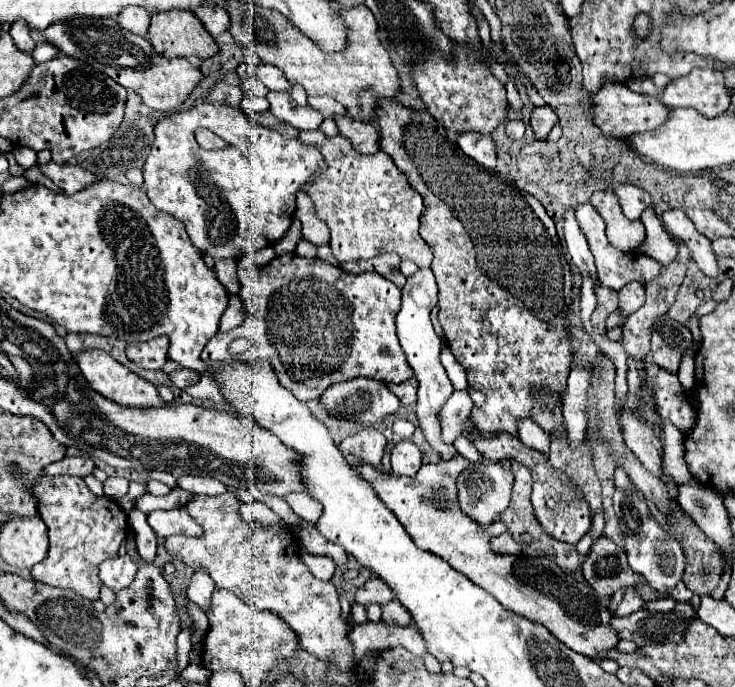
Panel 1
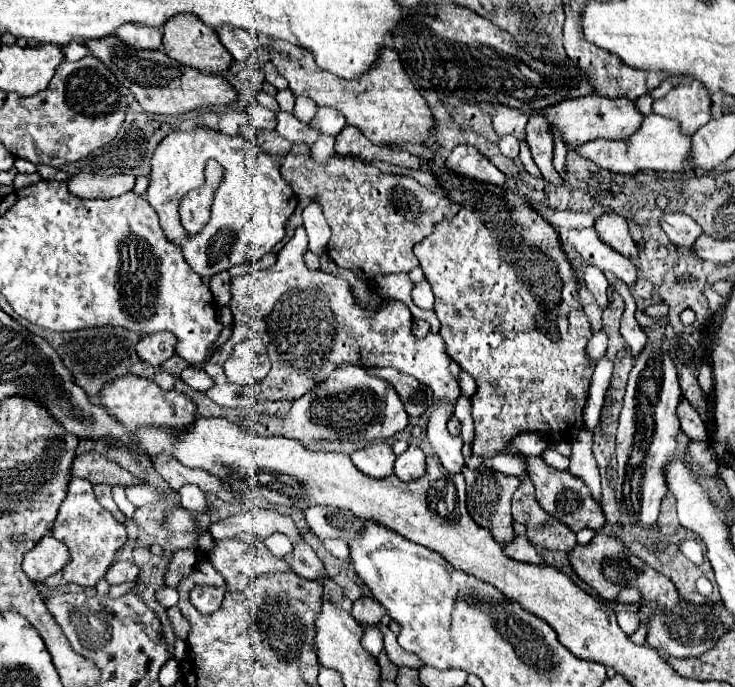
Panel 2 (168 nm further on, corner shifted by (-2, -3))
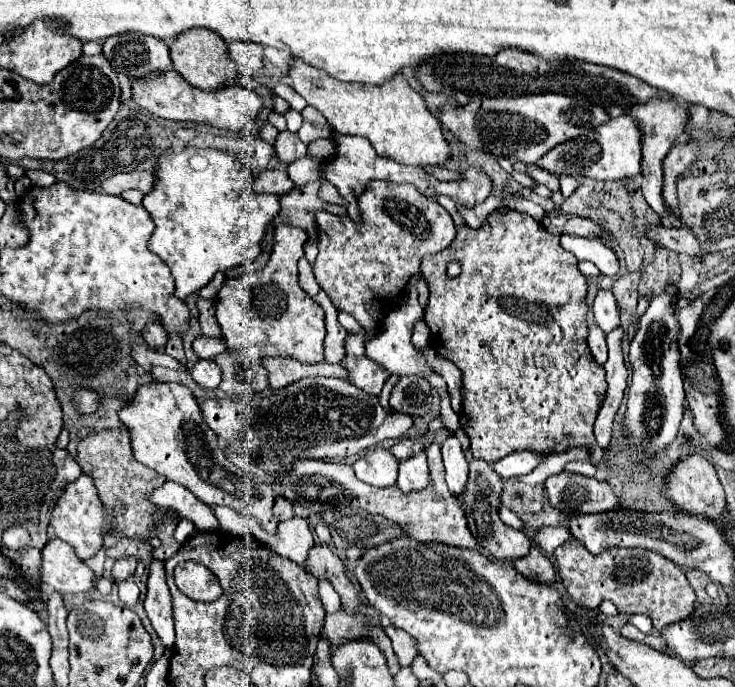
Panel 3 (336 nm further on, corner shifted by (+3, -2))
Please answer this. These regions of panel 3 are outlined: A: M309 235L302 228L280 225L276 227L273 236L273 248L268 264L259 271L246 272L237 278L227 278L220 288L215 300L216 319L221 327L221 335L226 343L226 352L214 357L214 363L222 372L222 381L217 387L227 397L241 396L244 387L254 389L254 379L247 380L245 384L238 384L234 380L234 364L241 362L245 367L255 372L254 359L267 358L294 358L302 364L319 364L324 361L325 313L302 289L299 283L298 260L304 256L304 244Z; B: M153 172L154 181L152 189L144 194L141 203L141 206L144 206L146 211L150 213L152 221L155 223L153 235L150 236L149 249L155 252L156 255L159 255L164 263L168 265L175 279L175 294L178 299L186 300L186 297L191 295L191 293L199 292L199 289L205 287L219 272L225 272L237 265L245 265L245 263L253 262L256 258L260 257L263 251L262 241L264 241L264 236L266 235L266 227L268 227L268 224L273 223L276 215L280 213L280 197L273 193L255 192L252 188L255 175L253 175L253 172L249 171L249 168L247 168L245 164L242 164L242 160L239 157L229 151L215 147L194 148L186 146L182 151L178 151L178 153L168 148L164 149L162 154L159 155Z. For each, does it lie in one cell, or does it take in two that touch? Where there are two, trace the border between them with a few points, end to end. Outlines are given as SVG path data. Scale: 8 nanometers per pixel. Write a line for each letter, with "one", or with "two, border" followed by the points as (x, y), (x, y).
A: one
B: one

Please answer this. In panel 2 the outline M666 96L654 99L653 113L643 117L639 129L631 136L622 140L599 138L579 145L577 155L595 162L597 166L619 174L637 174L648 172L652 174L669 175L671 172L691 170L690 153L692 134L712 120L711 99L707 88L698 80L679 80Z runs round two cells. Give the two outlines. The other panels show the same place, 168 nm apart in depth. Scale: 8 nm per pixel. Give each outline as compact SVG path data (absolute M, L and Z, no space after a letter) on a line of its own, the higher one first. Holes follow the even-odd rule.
M679 80L666 96L654 99L653 113L680 124L681 132L692 136L699 128L712 120L711 99L707 88L698 80Z
M650 113L643 117L639 129L631 136L622 140L603 138L591 140L579 145L575 152L609 172L628 175L637 174L637 172L669 175L671 172L684 173L693 168L690 164L691 144L691 136L681 132L677 120Z

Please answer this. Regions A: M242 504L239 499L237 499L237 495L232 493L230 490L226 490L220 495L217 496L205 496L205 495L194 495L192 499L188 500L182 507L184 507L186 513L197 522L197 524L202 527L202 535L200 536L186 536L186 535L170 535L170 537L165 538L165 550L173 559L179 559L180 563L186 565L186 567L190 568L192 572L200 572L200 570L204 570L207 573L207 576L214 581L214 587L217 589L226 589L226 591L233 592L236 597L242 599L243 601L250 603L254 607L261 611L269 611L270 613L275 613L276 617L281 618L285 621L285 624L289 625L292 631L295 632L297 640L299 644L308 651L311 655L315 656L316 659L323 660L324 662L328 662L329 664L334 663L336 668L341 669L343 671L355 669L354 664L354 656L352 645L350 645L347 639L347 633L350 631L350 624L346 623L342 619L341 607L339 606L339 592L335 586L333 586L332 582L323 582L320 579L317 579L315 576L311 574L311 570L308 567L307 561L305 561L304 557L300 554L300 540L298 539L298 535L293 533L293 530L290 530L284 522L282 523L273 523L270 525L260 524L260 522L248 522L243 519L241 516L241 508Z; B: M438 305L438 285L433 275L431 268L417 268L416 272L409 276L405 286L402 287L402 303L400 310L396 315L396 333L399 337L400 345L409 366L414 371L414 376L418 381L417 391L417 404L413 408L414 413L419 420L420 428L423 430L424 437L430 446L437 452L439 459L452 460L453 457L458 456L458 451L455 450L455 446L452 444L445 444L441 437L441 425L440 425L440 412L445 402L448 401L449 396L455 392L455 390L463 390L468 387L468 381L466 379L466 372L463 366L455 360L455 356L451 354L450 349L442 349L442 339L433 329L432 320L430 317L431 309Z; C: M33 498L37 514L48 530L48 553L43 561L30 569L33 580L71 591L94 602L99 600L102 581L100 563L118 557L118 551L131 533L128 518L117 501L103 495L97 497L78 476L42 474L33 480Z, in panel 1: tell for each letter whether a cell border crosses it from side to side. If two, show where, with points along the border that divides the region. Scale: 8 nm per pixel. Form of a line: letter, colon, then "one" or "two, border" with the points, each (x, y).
A: one
B: two, border (442, 349), (439, 354), (440, 363), (450, 383), (456, 389)
C: one

